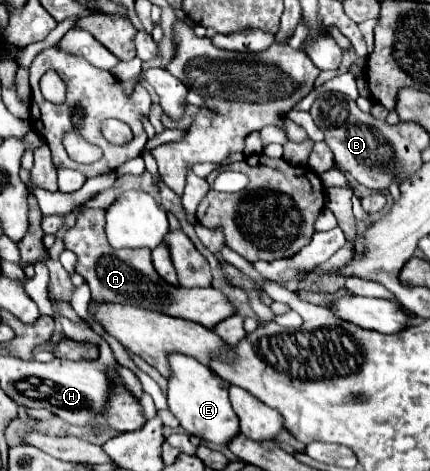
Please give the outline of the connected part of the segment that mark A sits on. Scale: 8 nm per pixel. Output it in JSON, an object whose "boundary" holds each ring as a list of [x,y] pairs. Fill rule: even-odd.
{"boundary":[[[81,207],[75,213],[77,213],[77,223],[71,229],[67,229],[67,233],[63,235],[63,245],[65,249],[77,255],[75,271],[91,287],[93,299],[145,307],[145,309],[159,311],[171,317],[195,321],[207,329],[215,327],[219,321],[237,313],[237,307],[219,289],[213,289],[213,287],[183,289],[183,287],[171,287],[169,283],[165,283],[153,269],[151,251],[147,249],[119,249],[119,251],[115,249],[113,251],[113,247],[107,243],[107,237],[103,233],[101,211]]]}

